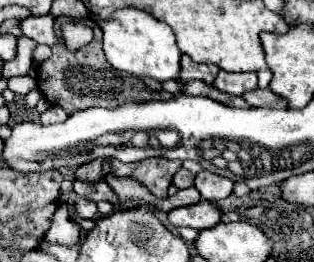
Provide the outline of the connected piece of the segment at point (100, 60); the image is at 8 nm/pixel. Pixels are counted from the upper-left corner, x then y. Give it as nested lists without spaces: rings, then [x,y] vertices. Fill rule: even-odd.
[[[85,18],[83,22],[95,30],[93,42],[77,52],[67,50],[63,46],[63,42],[59,42],[53,46],[53,56],[39,66],[37,88],[49,102],[59,104],[67,114],[73,114],[77,110],[91,108],[91,106],[117,108],[123,102],[149,102],[149,100],[173,98],[169,92],[149,90],[139,78],[127,76],[127,72],[119,72],[119,70],[111,68],[111,64],[107,64],[107,58],[101,48],[101,28],[97,26],[97,22],[93,18]]]

